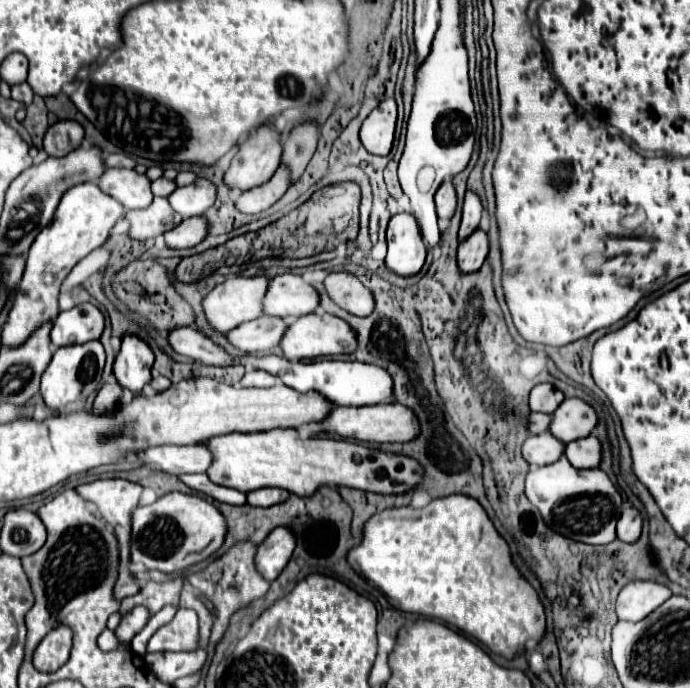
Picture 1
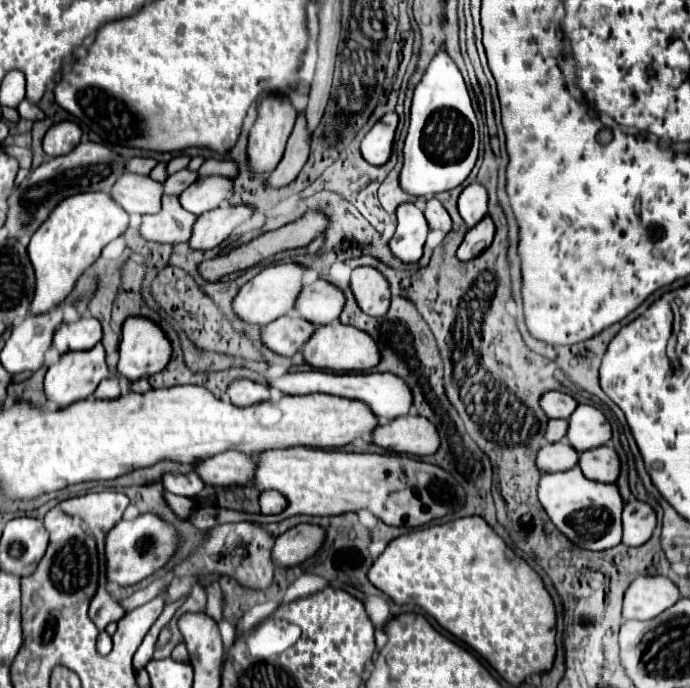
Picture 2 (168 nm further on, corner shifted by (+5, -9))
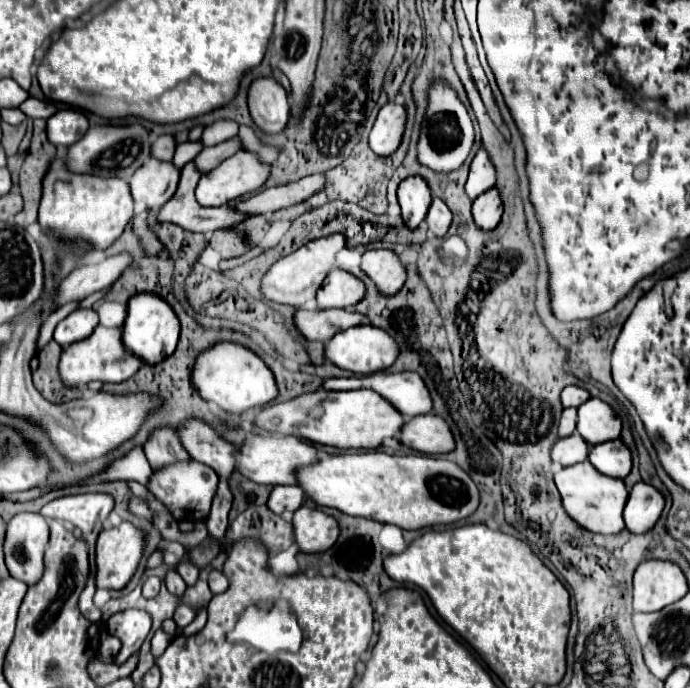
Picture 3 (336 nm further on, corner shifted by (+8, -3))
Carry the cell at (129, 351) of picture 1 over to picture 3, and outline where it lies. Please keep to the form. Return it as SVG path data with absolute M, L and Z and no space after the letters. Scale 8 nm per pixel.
M139 293L137 297L129 299L127 319L123 325L123 345L131 355L139 357L143 363L155 365L175 351L177 339L179 339L179 319L163 299L155 297L153 293Z

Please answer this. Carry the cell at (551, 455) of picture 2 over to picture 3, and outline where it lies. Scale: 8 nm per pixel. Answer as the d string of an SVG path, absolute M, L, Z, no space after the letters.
M573 433L569 437L557 439L551 447L551 461L559 463L559 465L573 465L579 461L587 459L587 441L583 441L583 437L579 437L579 433Z

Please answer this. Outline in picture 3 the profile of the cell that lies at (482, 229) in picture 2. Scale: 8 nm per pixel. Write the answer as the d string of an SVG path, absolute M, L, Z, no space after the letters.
M489 189L473 201L473 221L481 231L491 231L501 221L503 205L497 189Z

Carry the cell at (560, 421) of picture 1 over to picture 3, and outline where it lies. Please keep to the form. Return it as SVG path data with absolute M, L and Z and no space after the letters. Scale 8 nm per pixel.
M591 397L577 409L577 431L589 445L597 445L619 437L621 419L605 401Z

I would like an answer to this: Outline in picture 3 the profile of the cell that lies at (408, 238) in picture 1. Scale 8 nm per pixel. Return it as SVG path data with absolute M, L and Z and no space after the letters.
M407 177L401 181L397 189L397 199L401 205L401 217L407 229L417 229L419 223L425 219L425 213L431 203L431 191L421 177Z

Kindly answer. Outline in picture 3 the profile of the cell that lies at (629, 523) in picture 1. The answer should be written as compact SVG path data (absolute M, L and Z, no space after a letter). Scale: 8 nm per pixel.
M643 481L635 483L635 487L629 491L629 499L623 511L627 531L635 535L647 533L657 523L663 507L665 507L665 499L655 487Z

